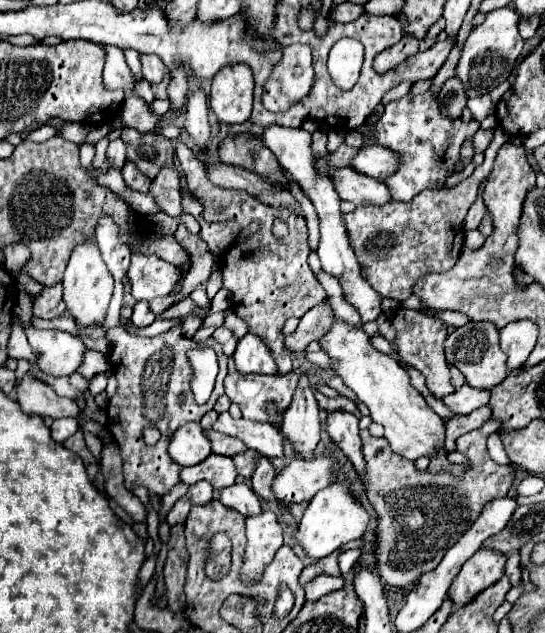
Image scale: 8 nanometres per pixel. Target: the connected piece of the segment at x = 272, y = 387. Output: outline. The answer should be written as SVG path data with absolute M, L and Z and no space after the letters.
M228 358L228 376L224 380L224 388L226 396L240 406L244 418L276 424L280 418L268 416L266 402L274 400L278 410L284 412L292 400L296 382L298 382L296 372L288 372L288 376L278 376L278 374L238 376L238 372L234 372L232 358Z

